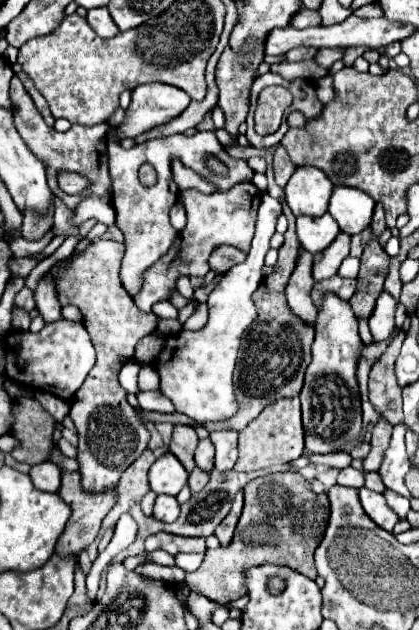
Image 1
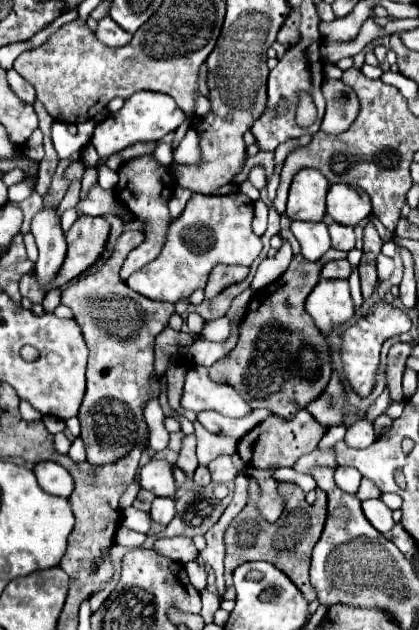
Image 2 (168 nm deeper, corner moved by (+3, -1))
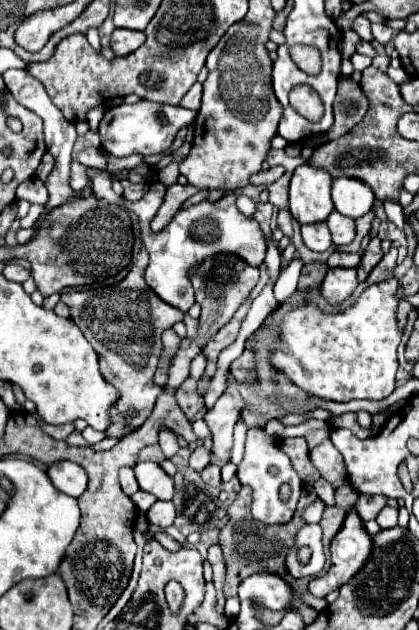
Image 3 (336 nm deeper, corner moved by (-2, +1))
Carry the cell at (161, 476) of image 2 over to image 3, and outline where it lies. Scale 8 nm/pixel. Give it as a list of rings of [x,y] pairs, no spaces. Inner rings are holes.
[[[137,463],[133,467],[135,479],[141,491],[155,495],[157,499],[171,499],[173,497],[173,479],[157,465],[157,463]]]

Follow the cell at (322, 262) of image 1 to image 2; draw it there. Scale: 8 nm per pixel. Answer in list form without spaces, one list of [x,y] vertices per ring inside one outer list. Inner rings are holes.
[[[330,221],[328,225],[330,229],[330,237],[332,237],[332,247],[338,251],[350,251],[354,247],[354,229],[352,227],[344,227],[344,225],[336,225],[334,221]]]

